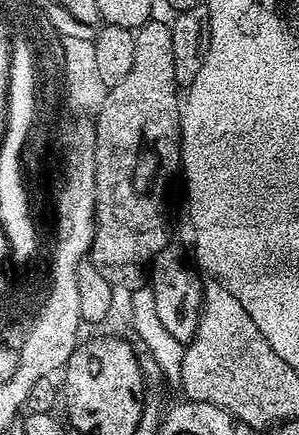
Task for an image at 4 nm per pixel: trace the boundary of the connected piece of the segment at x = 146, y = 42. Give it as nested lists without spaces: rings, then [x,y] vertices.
[[[152,18],[146,24],[134,29],[135,49],[133,50],[133,66],[129,74],[117,86],[107,89],[107,97],[101,103],[96,122],[96,204],[95,204],[95,237],[91,243],[89,262],[97,266],[97,270],[105,277],[112,288],[127,287],[132,290],[140,287],[145,280],[145,269],[154,261],[157,253],[164,251],[167,244],[167,187],[171,184],[171,175],[176,175],[181,164],[181,141],[179,138],[179,118],[181,115],[180,97],[175,97],[177,85],[173,74],[173,34],[170,23],[162,24],[158,18]]]

